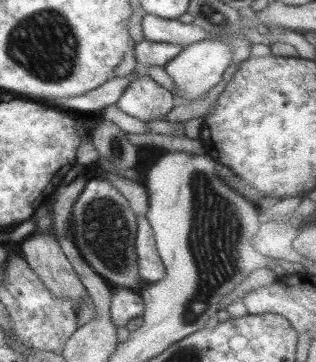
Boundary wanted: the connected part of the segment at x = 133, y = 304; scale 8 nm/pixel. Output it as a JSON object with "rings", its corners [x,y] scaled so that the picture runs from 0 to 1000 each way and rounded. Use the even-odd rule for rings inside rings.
{"rings":[[[351,790],[342,873],[351,895],[396,903],[418,878],[449,873],[453,859],[456,834],[440,809],[396,798],[396,790]]]}

